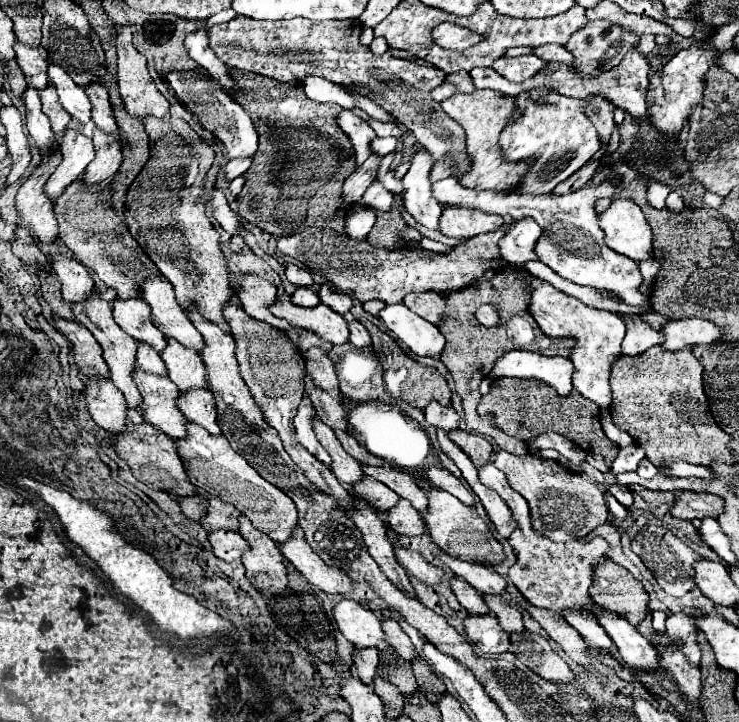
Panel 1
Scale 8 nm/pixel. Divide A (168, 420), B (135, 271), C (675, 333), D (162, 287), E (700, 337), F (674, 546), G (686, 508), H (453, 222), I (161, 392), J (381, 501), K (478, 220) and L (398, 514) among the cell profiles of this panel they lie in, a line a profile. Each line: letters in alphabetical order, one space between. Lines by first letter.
A I
B
C E
D
F
G
H K
J
L

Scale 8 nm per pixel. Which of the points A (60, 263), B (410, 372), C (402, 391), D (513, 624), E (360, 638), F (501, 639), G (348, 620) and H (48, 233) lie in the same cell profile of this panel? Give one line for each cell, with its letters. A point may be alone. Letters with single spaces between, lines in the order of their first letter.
A
B C
D
E G
F
H

